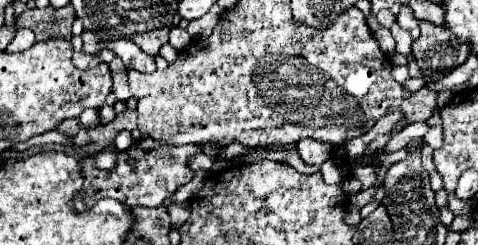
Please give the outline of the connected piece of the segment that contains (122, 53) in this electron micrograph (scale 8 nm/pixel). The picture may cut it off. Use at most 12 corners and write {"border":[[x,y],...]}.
{"border":[[133,40],[107,42],[129,69],[142,73],[157,70],[155,58]]}

